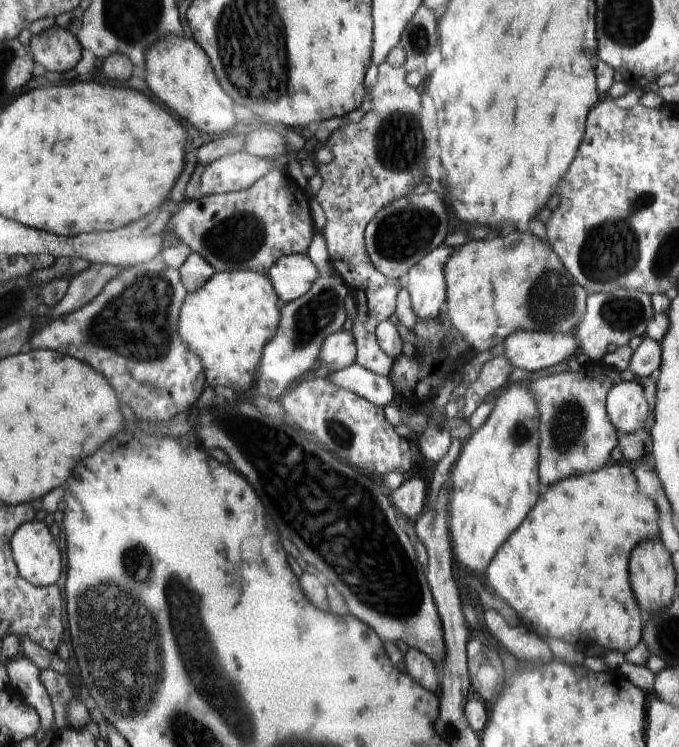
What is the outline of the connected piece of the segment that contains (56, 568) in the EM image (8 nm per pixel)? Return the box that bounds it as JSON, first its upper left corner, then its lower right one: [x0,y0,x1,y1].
[10,522,62,587]

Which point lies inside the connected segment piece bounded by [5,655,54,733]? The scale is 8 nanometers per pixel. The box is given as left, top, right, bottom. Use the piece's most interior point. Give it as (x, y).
(23, 673)

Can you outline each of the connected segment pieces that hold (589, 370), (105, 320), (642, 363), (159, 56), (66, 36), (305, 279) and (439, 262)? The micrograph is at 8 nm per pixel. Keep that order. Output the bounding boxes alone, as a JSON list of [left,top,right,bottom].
[[525,359,622,490],[27,254,208,424],[627,337,661,382],[144,34,238,134],[28,25,82,74],[268,254,319,305],[403,244,452,322]]

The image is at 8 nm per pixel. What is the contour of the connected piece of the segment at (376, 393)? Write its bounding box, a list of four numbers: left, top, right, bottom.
[327,363,398,408]

